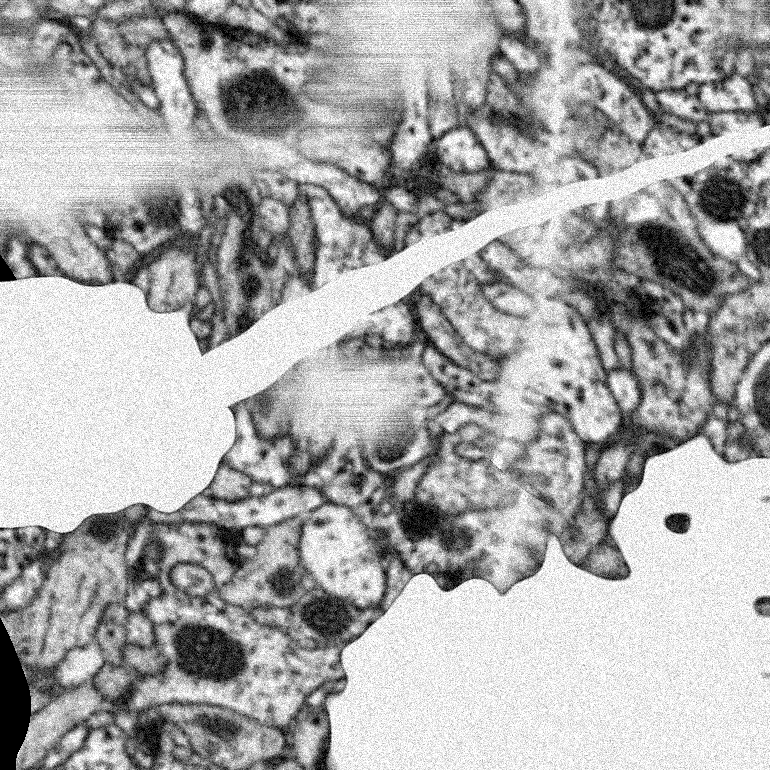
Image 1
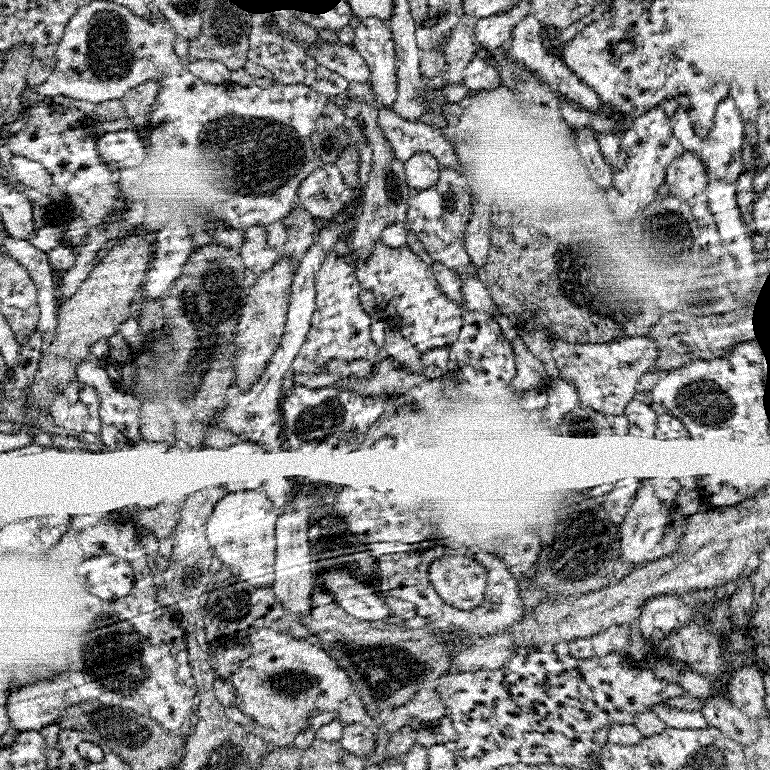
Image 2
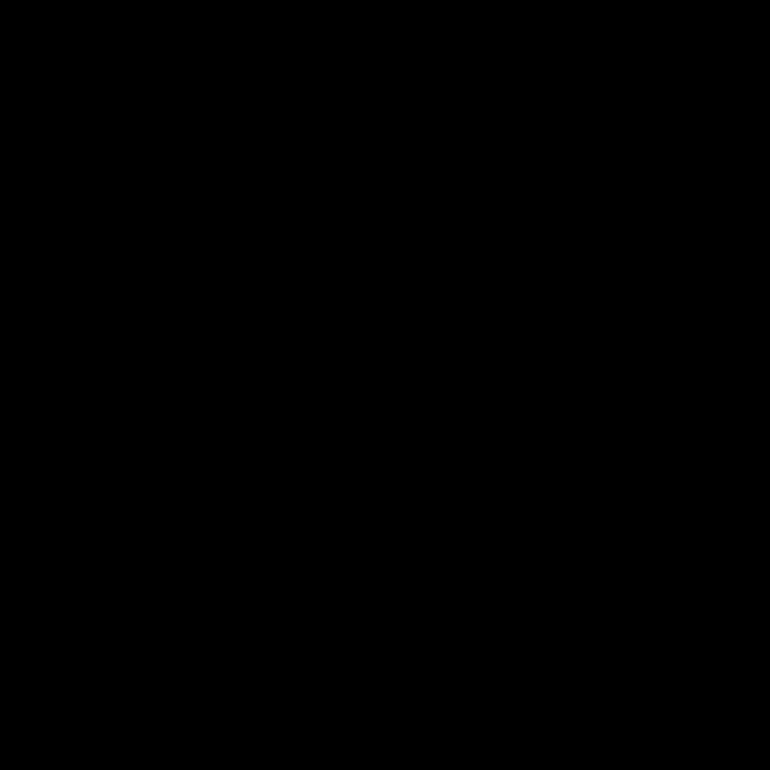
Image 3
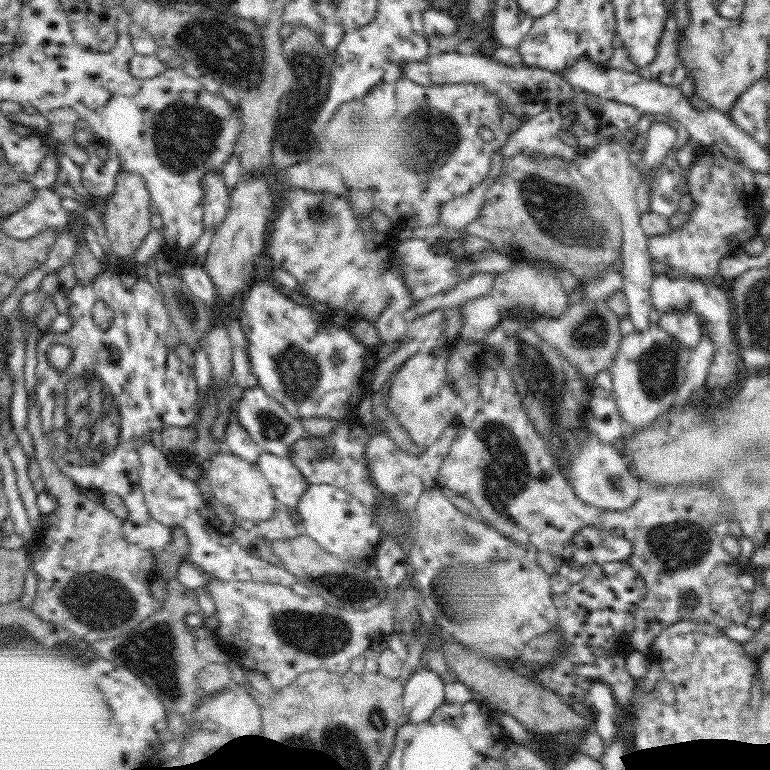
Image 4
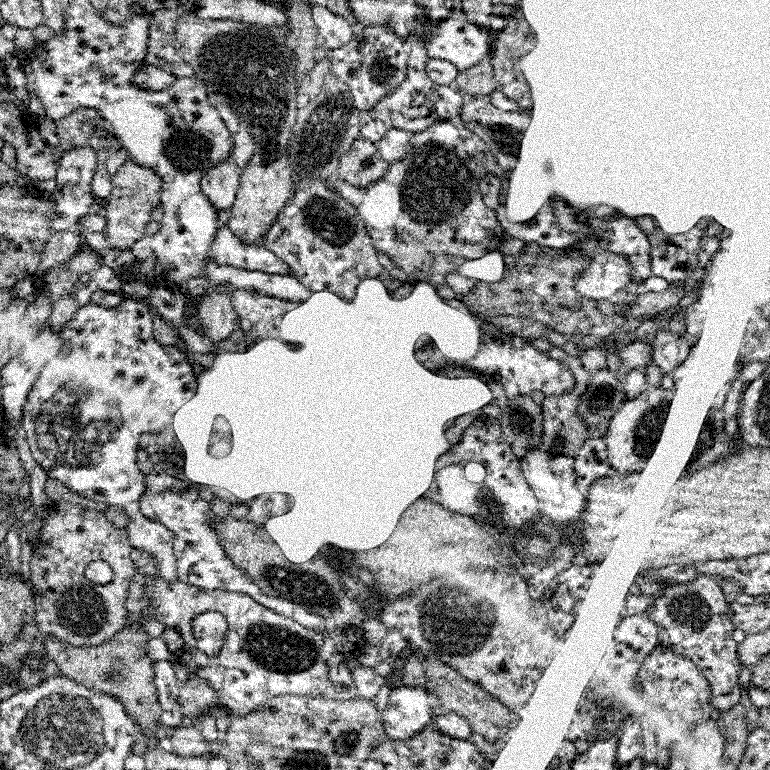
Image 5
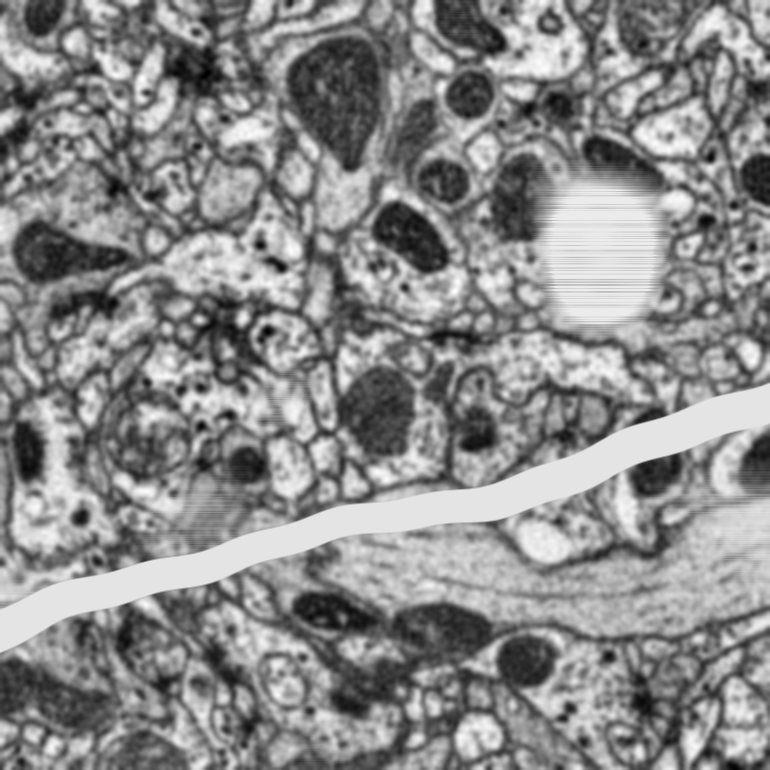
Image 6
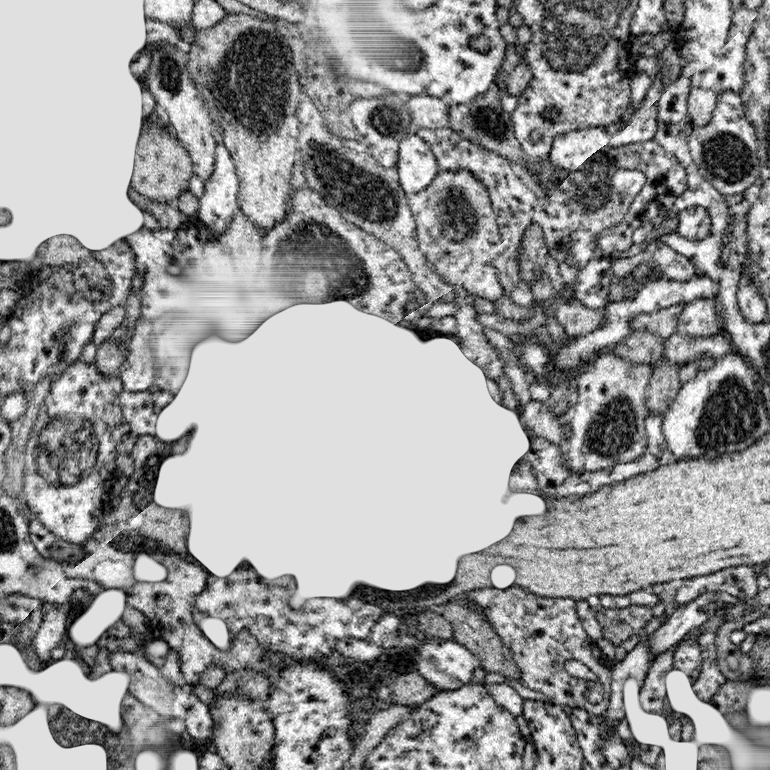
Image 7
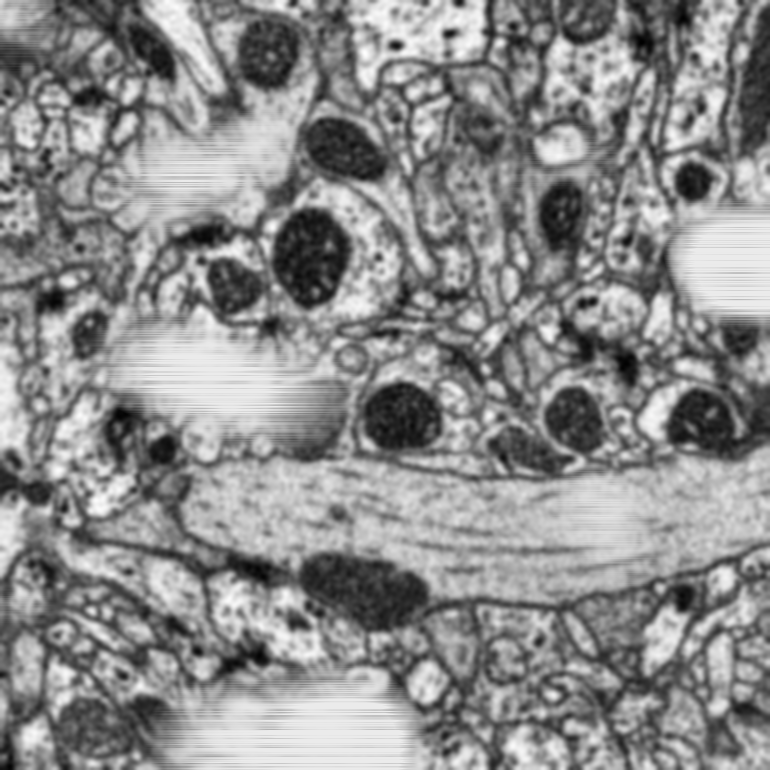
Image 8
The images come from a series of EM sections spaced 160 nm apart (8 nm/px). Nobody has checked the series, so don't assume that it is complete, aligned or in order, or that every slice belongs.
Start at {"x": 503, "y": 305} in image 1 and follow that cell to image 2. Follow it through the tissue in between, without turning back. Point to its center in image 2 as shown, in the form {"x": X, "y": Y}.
{"x": 474, "y": 296}

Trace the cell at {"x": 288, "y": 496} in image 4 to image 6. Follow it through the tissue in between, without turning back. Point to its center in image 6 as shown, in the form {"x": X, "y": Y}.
{"x": 325, "y": 450}

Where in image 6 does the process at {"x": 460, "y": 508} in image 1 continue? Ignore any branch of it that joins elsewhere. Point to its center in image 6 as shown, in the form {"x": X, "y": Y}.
{"x": 493, "y": 436}

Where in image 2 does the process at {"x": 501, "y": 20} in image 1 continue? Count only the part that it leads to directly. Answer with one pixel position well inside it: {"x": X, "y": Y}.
{"x": 495, "y": 32}

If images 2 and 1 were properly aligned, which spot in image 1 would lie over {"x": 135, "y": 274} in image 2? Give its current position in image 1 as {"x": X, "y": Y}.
{"x": 194, "y": 248}

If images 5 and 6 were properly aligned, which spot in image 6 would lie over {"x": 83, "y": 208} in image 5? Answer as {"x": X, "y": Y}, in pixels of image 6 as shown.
{"x": 168, "y": 217}

